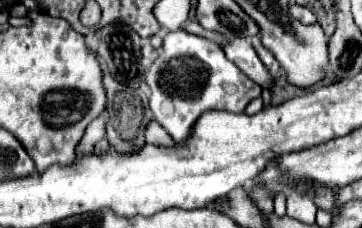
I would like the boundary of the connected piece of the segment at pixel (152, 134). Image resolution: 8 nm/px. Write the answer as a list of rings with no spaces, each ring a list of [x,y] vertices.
[[[157,121],[149,123],[149,127],[145,131],[145,139],[147,139],[147,143],[153,143],[153,145],[165,145],[165,147],[175,145],[175,141],[167,135],[167,131]]]

